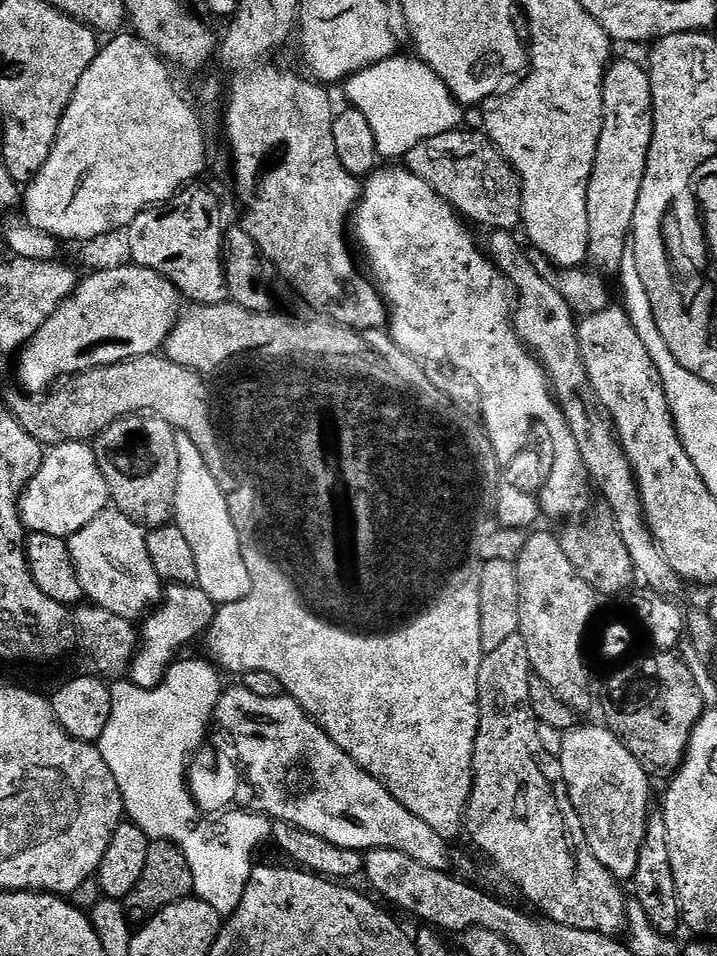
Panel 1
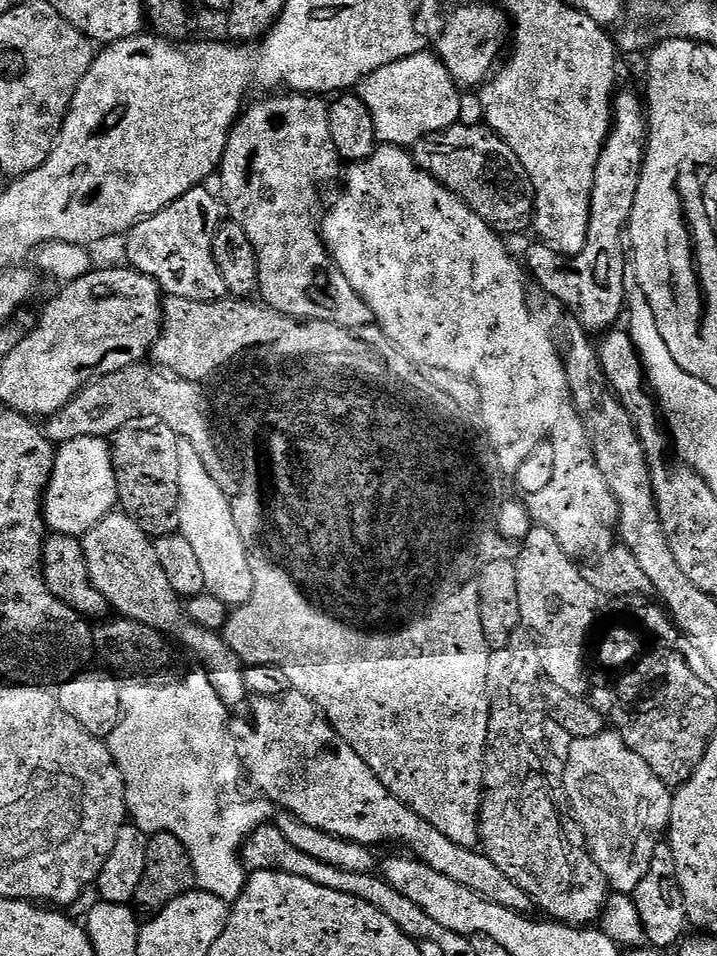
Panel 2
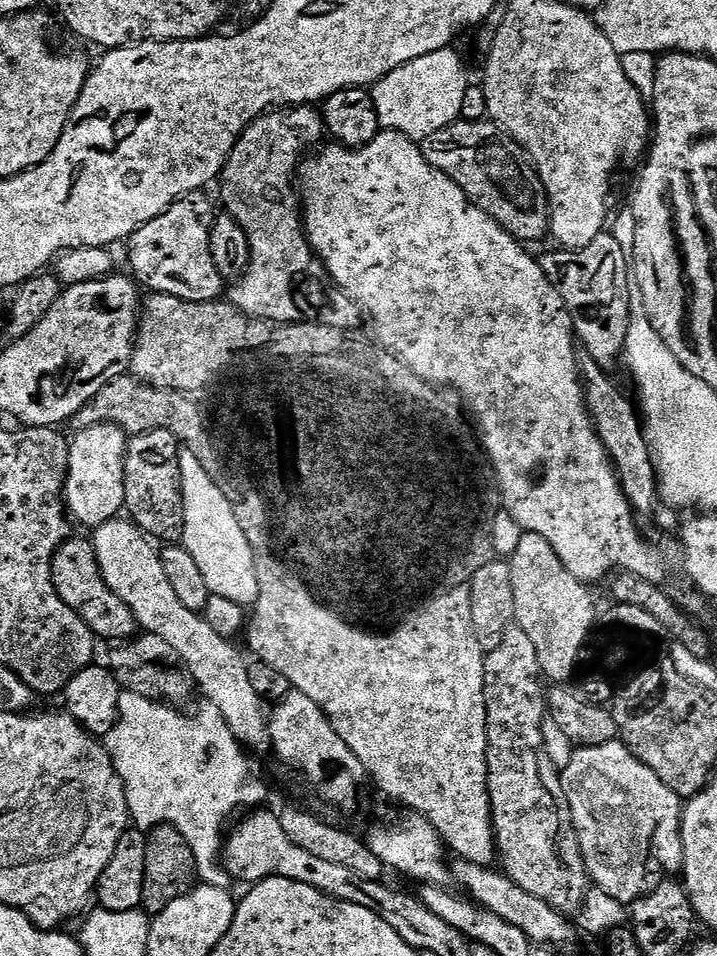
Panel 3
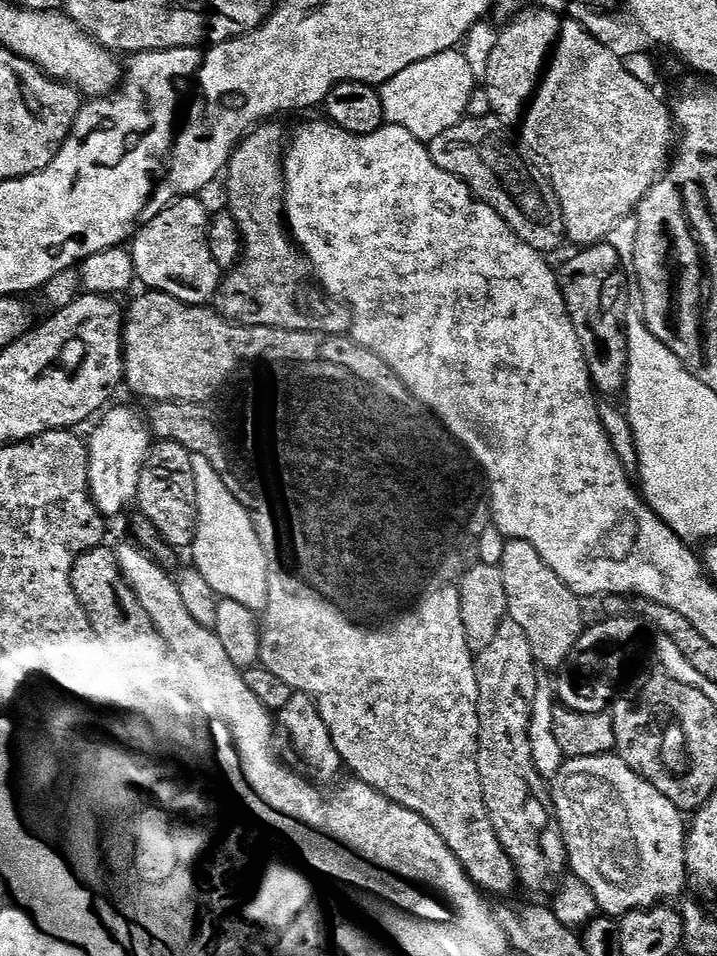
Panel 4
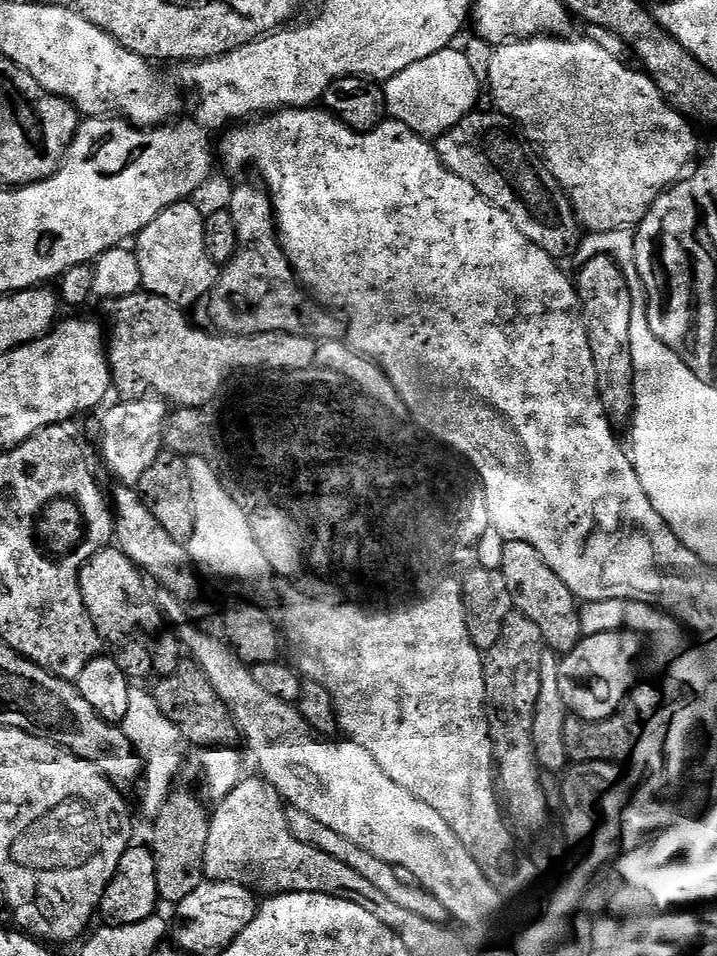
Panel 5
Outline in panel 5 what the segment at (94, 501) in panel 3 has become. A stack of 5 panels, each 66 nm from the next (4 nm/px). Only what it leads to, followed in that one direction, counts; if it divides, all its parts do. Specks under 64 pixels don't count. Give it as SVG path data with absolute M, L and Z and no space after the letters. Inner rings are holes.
M126 398L102 418L100 450L105 466L126 486L139 483L140 476L162 455L166 444L166 425L170 408L160 398ZM164 403L164 404L163 404Z

